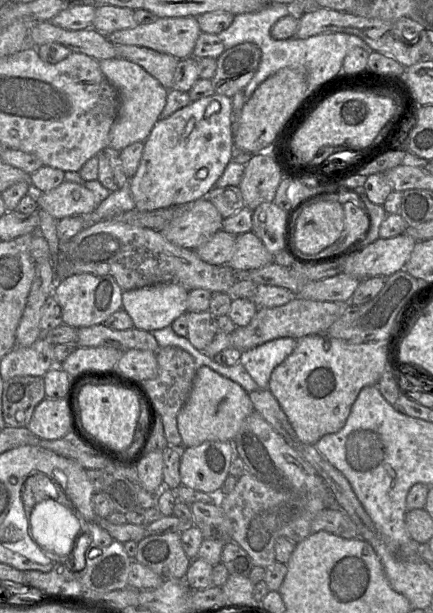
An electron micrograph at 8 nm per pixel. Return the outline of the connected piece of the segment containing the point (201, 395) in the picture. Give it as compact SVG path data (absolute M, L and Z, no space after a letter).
M208 366L197 368L189 397L177 415L177 427L185 448L205 441L233 441L245 419L254 411L249 393L238 383Z

